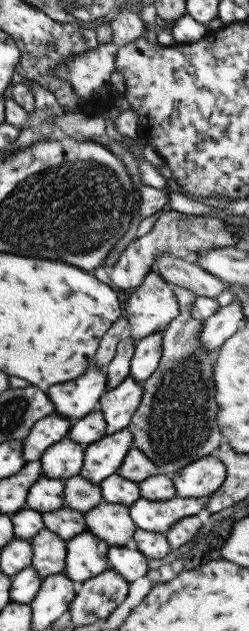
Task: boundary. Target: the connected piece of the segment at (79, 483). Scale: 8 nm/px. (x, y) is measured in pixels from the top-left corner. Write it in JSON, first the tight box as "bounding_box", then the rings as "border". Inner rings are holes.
{"bounding_box":[62,475,102,514],"border":[[[81,475],[69,477],[63,483],[62,507],[69,507],[73,511],[79,511],[84,514],[102,501],[98,484],[83,479]]]}

